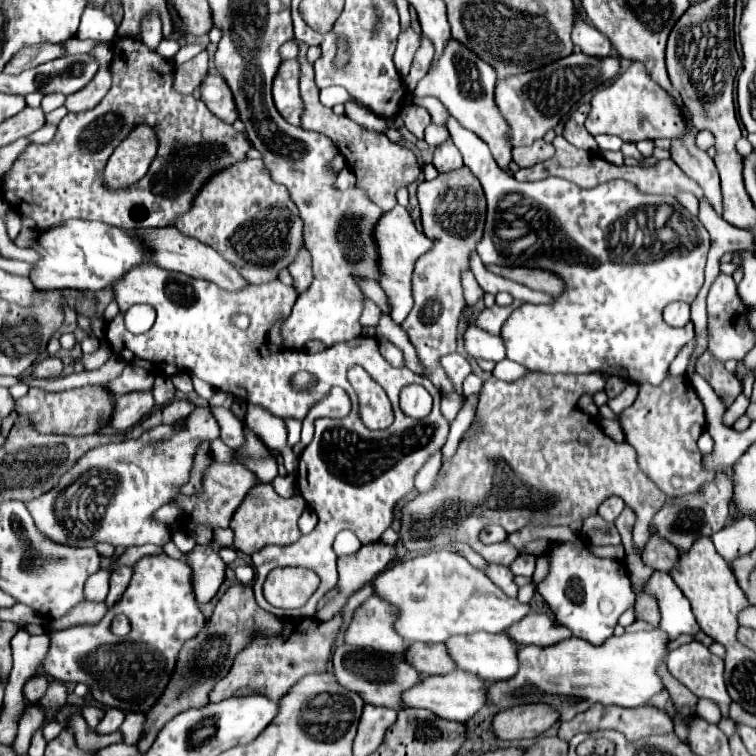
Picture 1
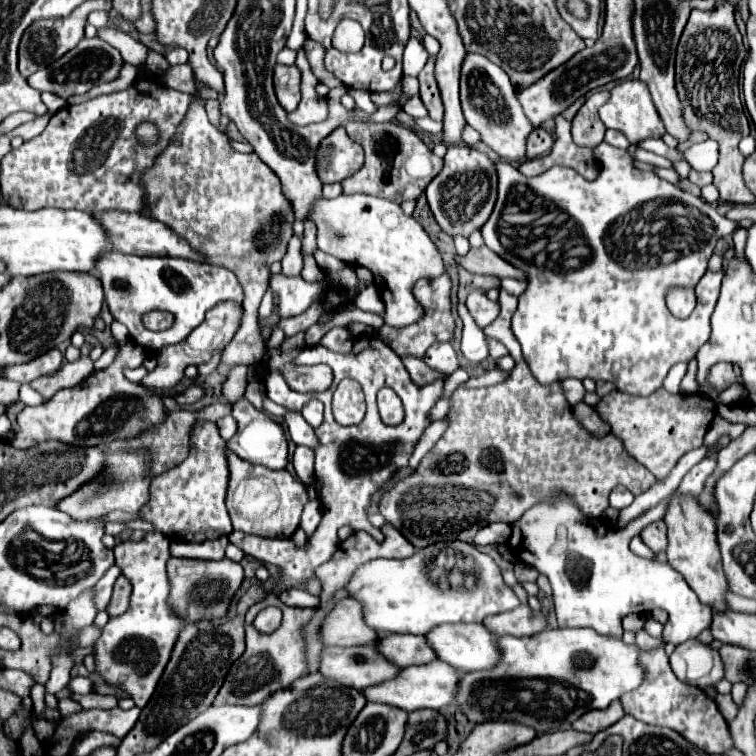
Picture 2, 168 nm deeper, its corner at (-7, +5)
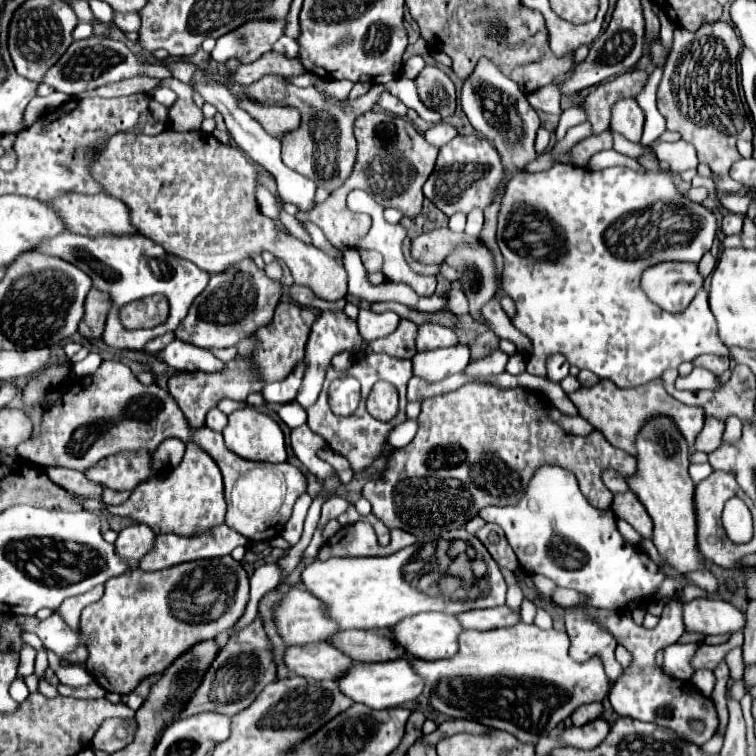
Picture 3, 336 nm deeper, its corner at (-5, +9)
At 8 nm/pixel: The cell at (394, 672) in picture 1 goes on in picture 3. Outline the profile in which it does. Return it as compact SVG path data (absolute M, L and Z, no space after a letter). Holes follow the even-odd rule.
M329 642L289 646L283 654L285 668L295 676L313 680L337 680L351 666L351 660Z

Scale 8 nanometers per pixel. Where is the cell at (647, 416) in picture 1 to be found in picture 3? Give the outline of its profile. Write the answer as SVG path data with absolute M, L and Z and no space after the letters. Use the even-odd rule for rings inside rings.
M661 378L651 380L645 386L637 386L637 388L629 388L629 390L617 388L611 380L601 380L599 384L595 384L591 388L579 388L577 392L569 394L569 398L577 406L581 418L585 418L595 430L599 430L613 446L617 446L617 448L633 454L633 456L635 456L635 444L633 442L637 438L637 432L655 414L671 416L671 420L675 420L675 424L679 426L681 434L685 436L685 440L689 444L695 442L695 438L701 432L703 422L705 422L703 410L695 408L695 406L681 404L673 396L669 396L665 392L665 386L663 386Z

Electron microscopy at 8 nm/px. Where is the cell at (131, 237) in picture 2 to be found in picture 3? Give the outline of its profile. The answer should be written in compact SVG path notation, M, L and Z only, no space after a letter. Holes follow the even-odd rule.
M105 192L93 194L93 196L65 194L65 196L57 198L57 202L47 202L47 204L53 206L53 210L57 210L57 214L61 214L61 222L65 222L65 228L69 232L75 232L75 234L87 234L87 236L117 234L117 236L123 236L123 234L135 232L133 224L129 222L127 206L121 200L117 200Z

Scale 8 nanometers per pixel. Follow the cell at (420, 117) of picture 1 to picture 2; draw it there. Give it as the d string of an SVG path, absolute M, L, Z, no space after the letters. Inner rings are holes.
M429 58L425 68L419 72L419 76L417 76L417 80L419 80L419 94L421 94L421 100L423 100L429 116L433 120L441 120L443 118L443 104L441 104L437 82L433 78L433 66L435 66L435 58Z

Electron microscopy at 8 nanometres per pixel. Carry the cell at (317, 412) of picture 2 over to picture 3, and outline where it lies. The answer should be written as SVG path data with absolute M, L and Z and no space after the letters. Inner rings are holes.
M325 310L317 322L313 324L311 328L311 336L309 336L309 342L307 342L307 350L305 350L305 360L309 362L309 366L305 368L305 374L303 374L303 384L297 392L297 402L303 406L303 408L309 408L315 404L319 392L321 392L321 386L323 386L323 380L325 380L325 370L331 362L331 358L339 352L351 352L355 354L359 348L361 348L361 334L357 330L357 322L351 320L343 310Z

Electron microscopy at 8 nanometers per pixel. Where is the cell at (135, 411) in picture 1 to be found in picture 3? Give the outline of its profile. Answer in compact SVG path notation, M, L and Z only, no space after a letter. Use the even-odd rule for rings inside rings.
M245 258L245 262L233 266L233 270L211 276L207 288L193 300L189 314L175 330L175 338L201 348L237 346L245 336L253 334L253 330L271 322L273 310L281 300L281 292L283 286L279 282L267 278L265 272L255 266L255 262L249 262L249 258Z

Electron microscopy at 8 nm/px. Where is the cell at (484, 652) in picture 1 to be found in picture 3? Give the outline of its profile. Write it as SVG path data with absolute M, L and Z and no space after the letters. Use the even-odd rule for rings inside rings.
M421 612L413 614L413 618L403 618L393 632L397 634L397 642L417 658L437 660L457 652L461 624L449 614Z

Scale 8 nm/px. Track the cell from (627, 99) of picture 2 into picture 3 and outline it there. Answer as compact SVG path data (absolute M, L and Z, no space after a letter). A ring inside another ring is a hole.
M623 98L613 106L613 116L611 116L611 128L623 134L631 142L641 140L643 132L643 110L639 108L637 100L633 98Z

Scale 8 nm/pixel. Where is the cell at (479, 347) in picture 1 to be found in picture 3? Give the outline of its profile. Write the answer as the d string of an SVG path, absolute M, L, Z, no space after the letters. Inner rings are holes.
M465 344L455 348L425 350L425 352L417 352L411 362L415 376L419 376L429 384L435 384L447 376L461 372L471 362L471 350Z

